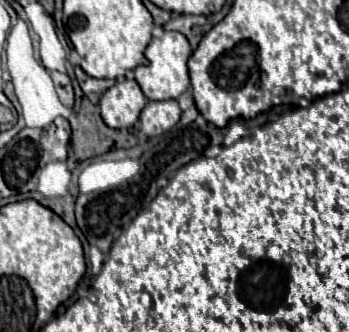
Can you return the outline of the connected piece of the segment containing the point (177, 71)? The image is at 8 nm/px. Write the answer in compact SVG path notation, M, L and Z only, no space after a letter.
M164 31L164 35L154 37L146 51L146 63L138 65L134 69L136 81L140 85L140 89L144 91L144 95L150 101L164 101L164 99L178 99L190 85L190 73L188 73L188 57L192 53L192 47L188 43L188 39L184 39L184 35L180 35L178 31Z

